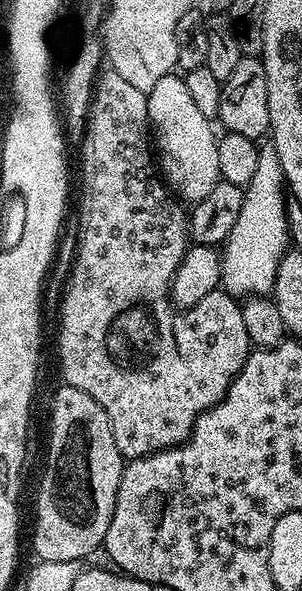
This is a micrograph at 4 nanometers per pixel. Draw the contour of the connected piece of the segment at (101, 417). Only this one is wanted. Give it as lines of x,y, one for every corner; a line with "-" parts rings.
59,385
55,391
55,396
51,399
51,440
47,443
47,468
43,471
43,480
39,483
39,496
35,499
35,536
32,537
31,543
35,546
35,559
39,561
53,561
60,563
61,561
69,561
78,564
79,559
83,559
86,555
97,552
103,546
103,538
109,529
109,521
113,521
113,509
117,501
117,489
121,485
121,473
125,466
123,454
117,449
117,441
113,441
113,429
109,425
109,417
107,411
101,409
101,405
97,405
97,401
93,401
93,397
89,397
89,393
85,393
76,387

